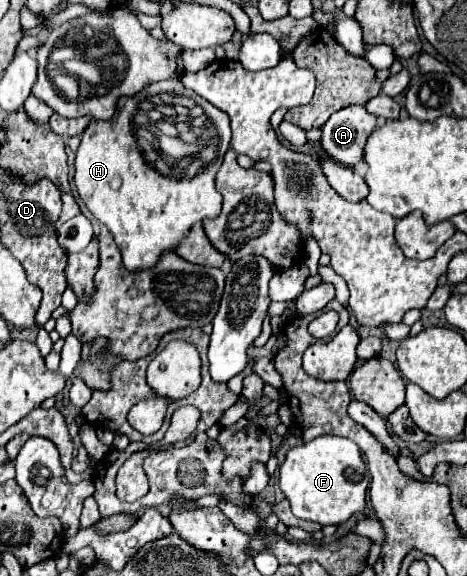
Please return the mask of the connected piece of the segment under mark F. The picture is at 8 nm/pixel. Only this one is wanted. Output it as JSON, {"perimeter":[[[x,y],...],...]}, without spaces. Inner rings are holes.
{"perimeter":[[[319,436],[289,450],[279,468],[279,488],[291,502],[297,518],[319,524],[343,524],[355,512],[365,510],[369,472],[355,442],[339,436]]]}

